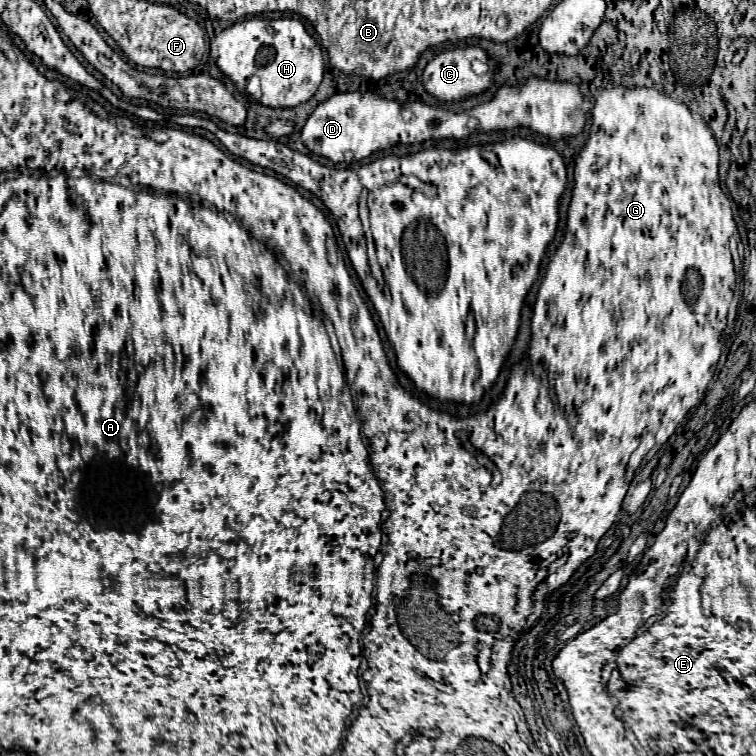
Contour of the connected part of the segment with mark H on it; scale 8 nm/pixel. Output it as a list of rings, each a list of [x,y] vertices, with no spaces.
[[[243,19],[223,29],[211,41],[211,59],[237,85],[243,87],[249,75],[261,79],[259,103],[267,107],[297,107],[309,101],[325,70],[323,51],[297,19]]]

